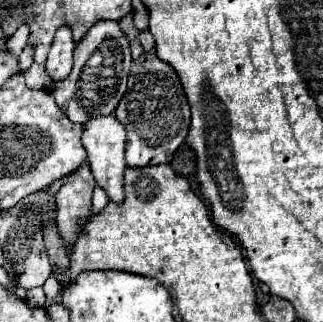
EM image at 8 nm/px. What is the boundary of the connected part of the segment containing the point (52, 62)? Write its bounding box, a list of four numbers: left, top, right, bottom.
[47,27,75,81]

